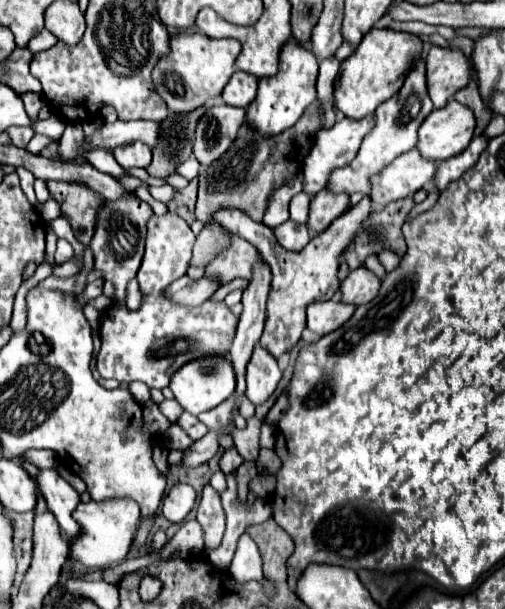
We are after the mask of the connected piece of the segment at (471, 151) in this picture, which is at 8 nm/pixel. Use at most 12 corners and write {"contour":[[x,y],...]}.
{"contour":[[474,138],[462,154],[438,164],[436,184],[442,192],[458,180],[488,142]]}

